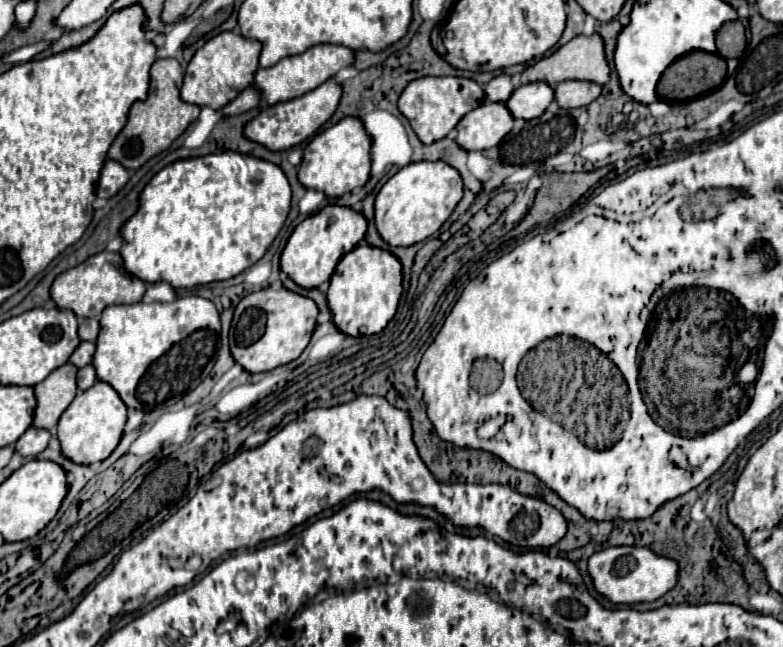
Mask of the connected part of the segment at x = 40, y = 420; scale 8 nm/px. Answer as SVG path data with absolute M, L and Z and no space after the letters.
M66 362L64 366L56 368L46 380L34 386L38 406L36 406L36 416L32 426L56 430L56 424L62 412L70 406L70 402L78 392L76 374L78 374L78 368Z

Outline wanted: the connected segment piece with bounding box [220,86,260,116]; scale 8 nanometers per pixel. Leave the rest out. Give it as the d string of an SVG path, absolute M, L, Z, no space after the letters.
M250 86L238 98L234 98L228 106L224 106L220 112L222 112L222 116L236 116L236 114L242 114L242 112L258 106L258 102L260 102L260 94L254 86Z

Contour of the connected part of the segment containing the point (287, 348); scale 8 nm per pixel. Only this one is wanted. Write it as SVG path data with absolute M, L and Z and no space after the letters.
M264 288L248 294L236 306L238 322L230 332L230 350L238 364L250 374L274 370L282 364L296 360L308 346L316 328L318 306L312 298L300 296L288 288Z

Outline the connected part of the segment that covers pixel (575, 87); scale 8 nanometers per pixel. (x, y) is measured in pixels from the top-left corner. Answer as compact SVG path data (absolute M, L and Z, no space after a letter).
M560 82L556 86L556 100L562 108L580 108L592 104L602 92L596 82Z

